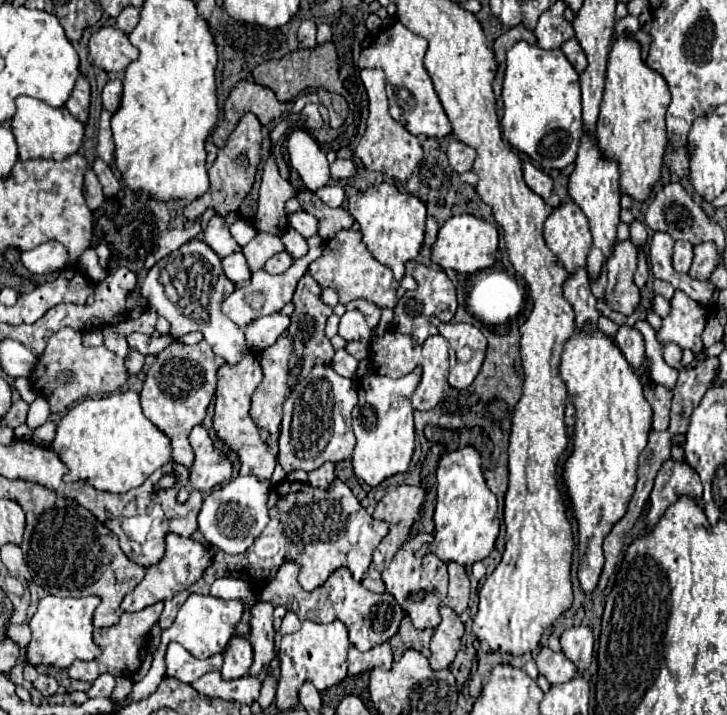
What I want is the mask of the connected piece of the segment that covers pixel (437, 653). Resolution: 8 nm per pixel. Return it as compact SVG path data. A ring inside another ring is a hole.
M442 606L440 616L442 616L442 622L436 628L432 642L430 642L432 670L444 670L452 664L452 660L460 648L460 638L464 634L464 624L460 622L460 618L454 614L452 608Z

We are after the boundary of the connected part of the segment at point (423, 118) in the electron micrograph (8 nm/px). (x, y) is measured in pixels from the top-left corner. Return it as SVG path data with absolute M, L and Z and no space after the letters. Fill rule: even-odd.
M392 20L390 26L378 30L376 38L360 54L360 68L380 68L386 72L386 96L390 102L390 114L396 122L408 128L418 138L444 138L452 132L450 120L438 100L438 94L432 86L432 80L424 68L424 54L428 42L412 34L400 20Z

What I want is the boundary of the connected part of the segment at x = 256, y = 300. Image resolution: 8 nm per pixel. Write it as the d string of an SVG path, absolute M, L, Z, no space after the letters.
M312 236L312 238L308 240L308 246L310 246L308 254L302 256L300 260L296 260L284 274L270 276L268 272L258 270L244 286L236 288L236 290L224 300L224 314L226 314L232 322L236 322L240 328L244 328L250 320L256 320L256 318L266 316L266 314L280 312L280 308L292 300L292 294L294 294L294 290L296 290L296 284L298 284L298 280L304 276L308 264L310 264L312 260L316 260L316 258L322 254L324 242L322 242L320 236Z

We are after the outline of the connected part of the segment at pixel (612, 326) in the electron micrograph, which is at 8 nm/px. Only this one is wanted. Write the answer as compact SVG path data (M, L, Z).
M600 315L598 320L598 328L605 334L608 334L608 336L615 341L615 335L619 329L619 326L614 321L604 317L603 315Z

